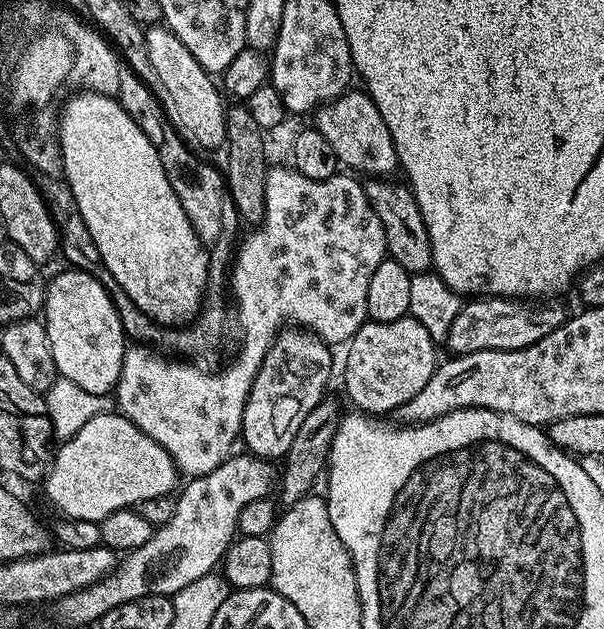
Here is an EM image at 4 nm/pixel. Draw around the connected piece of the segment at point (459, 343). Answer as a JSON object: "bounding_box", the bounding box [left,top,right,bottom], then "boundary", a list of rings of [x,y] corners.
{"bounding_box":[446,296,568,355],"boundary":[[[478,296],[467,301],[454,318],[448,332],[446,346],[455,355],[471,354],[481,350],[519,350],[544,340],[548,332],[556,332],[564,324],[568,311],[558,300],[523,300],[520,298],[499,298]]]}

